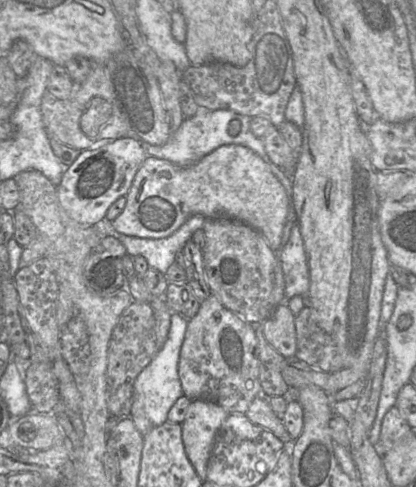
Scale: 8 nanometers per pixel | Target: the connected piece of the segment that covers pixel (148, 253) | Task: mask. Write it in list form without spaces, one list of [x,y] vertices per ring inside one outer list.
[[[192,215],[176,232],[161,239],[143,239],[113,231],[107,234],[116,237],[124,245],[129,256],[141,255],[149,267],[164,275],[175,262],[177,253],[181,252],[185,243],[191,240],[193,233],[202,229],[204,221],[203,216]]]

